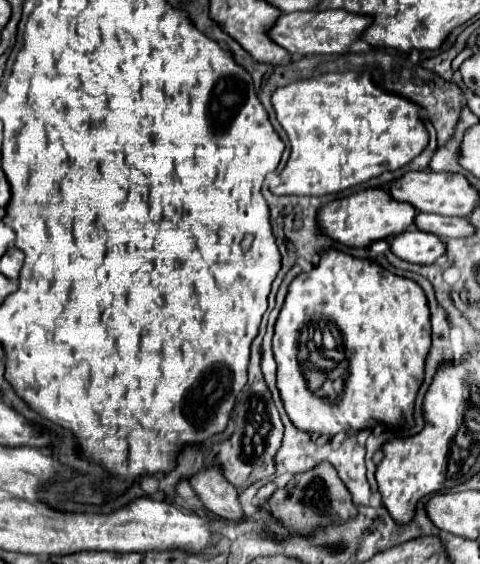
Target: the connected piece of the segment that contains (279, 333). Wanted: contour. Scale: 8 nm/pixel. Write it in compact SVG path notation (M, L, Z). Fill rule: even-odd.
M325 250L319 258L319 264L311 272L301 272L293 278L289 284L289 292L285 296L283 308L279 312L277 324L275 324L275 336L273 336L273 354L277 362L277 388L281 392L281 400L285 404L285 412L291 418L291 422L307 432L319 432L323 436L335 436L343 430L359 432L361 428L371 428L375 422L385 424L399 424L403 416L411 418L413 414L413 402L415 394L423 382L423 368L425 368L425 356L431 346L431 322L429 322L429 306L423 288L409 278L401 278L391 274L389 270L381 268L375 262L353 258L349 254L343 254L339 250Z

